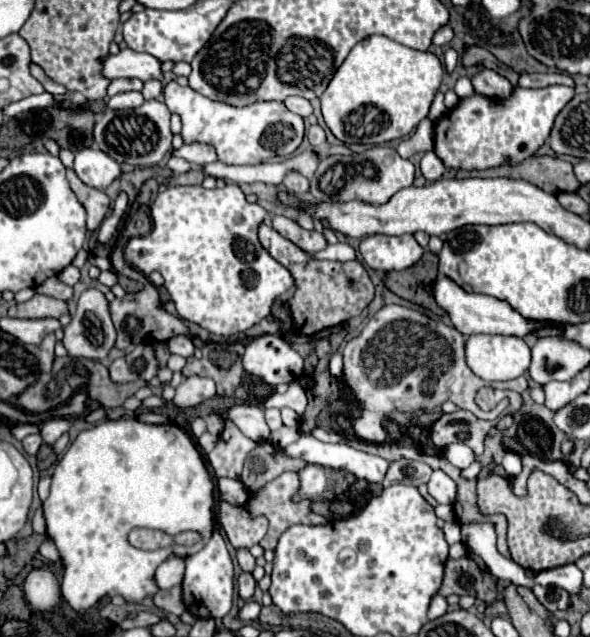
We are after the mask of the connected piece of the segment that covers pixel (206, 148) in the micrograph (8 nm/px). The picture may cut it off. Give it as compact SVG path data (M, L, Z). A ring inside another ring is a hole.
M193 143L193 145L183 145L181 149L173 151L173 155L187 159L189 163L193 163L195 167L205 165L205 163L213 163L217 161L217 151L211 145L203 145L203 143Z

